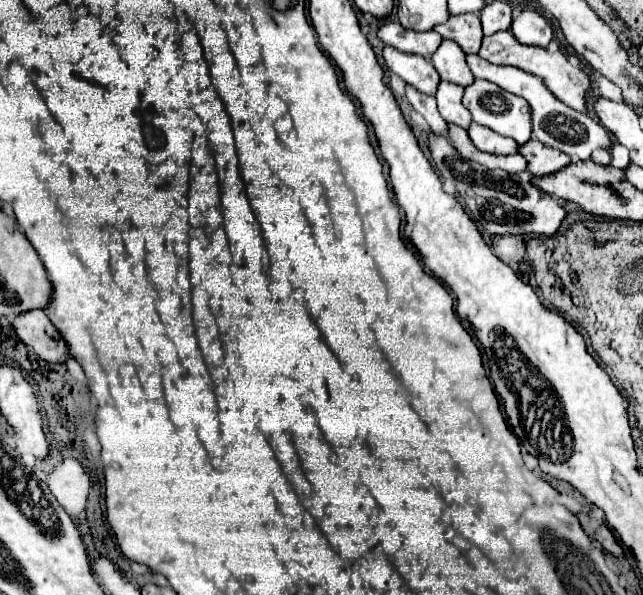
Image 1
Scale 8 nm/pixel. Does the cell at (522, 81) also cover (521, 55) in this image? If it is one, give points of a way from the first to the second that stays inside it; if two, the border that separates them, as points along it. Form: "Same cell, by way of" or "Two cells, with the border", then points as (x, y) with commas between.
Two cells, with the border (478, 54), (492, 64), (513, 66), (521, 71), (539, 76), (541, 79), (544, 79), (549, 91), (570, 108)

